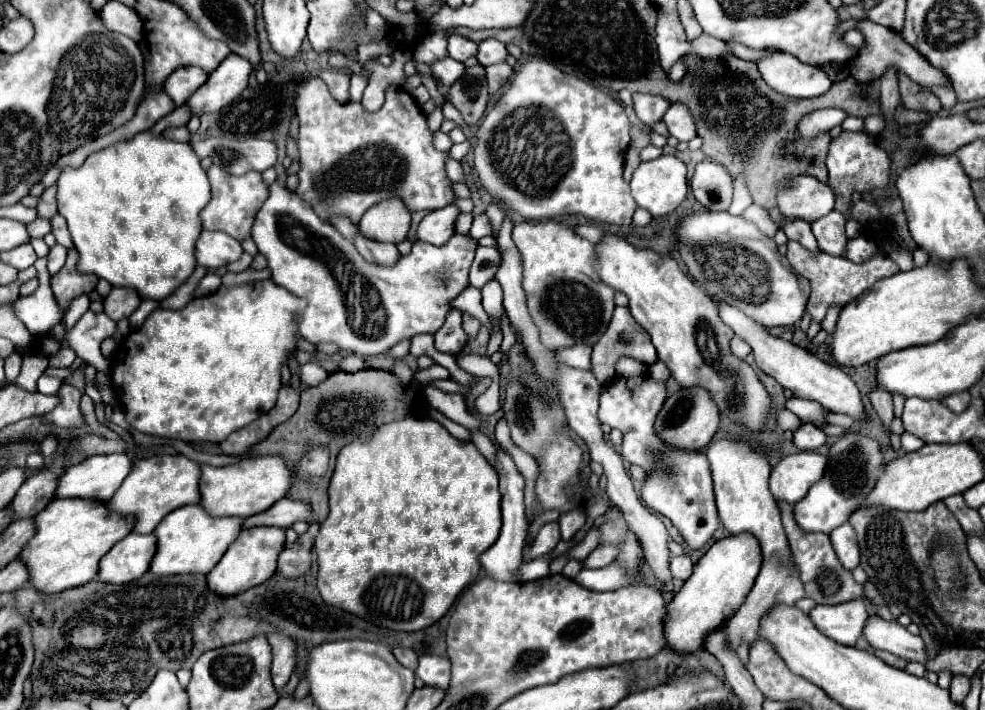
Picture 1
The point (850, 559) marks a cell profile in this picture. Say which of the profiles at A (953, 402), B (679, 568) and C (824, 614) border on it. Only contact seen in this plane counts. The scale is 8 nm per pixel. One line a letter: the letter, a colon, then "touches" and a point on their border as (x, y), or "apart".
A: apart
B: apart
C: apart

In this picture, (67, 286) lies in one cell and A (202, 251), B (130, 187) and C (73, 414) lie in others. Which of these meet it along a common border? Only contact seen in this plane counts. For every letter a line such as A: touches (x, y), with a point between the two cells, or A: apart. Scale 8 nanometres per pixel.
A: apart
B: touches (77, 264)
C: apart

